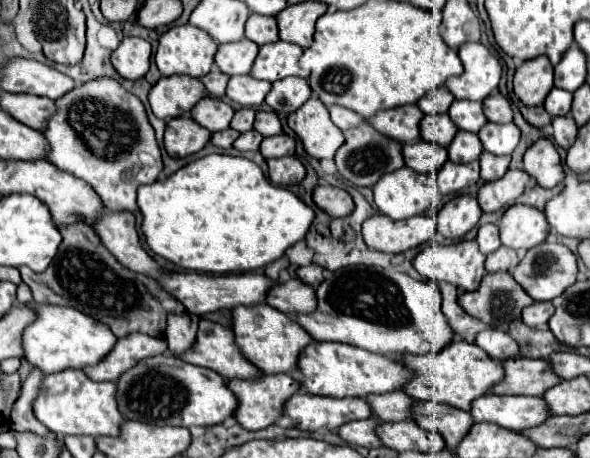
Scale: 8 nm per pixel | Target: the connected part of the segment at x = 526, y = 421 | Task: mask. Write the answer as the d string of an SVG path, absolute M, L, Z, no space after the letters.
M486 394L472 402L474 422L494 422L508 430L528 430L544 424L550 410L544 398L536 396L496 396Z

